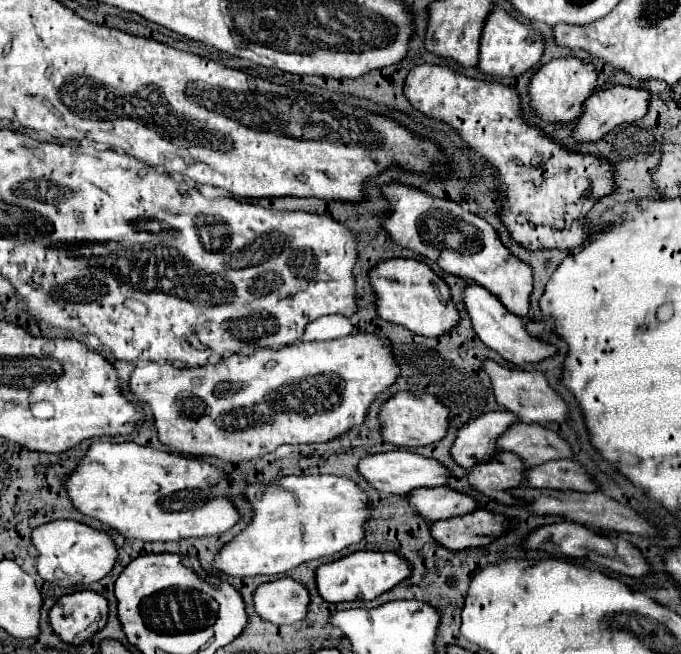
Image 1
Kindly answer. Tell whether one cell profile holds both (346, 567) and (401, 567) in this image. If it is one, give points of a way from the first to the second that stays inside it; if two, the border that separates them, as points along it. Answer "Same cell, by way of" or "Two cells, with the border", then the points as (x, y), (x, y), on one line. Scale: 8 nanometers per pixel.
Same cell, by way of (361, 561), (368, 568)

